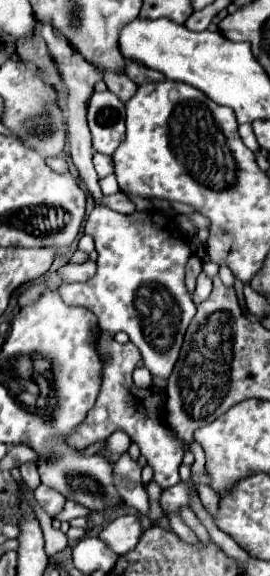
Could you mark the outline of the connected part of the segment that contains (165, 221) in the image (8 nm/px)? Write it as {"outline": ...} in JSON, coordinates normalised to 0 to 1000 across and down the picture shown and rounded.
{"outline":[[[356,359],[326,373],[311,398],[356,418],[363,470],[319,491],[230,495],[215,502],[230,523],[244,530],[319,533],[326,540],[341,540],[363,550],[370,571],[385,571],[415,585],[437,575],[474,578],[481,592],[519,606],[541,641],[563,651],[622,655],[637,648],[652,623],[659,623],[689,568],[704,564],[704,557],[726,543],[726,530],[681,495],[681,460],[689,460],[696,446],[711,443],[696,418],[652,398],[652,387],[585,366],[563,366],[563,370],[504,366],[489,373],[452,373],[400,359]]]}

